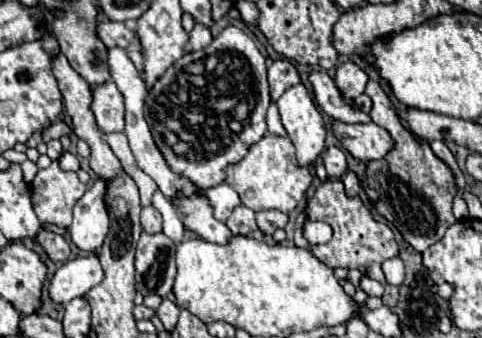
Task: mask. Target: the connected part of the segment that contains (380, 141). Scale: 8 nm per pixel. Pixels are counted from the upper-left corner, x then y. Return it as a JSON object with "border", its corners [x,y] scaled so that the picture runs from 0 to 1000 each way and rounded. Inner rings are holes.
{"border":[[[691,358],[691,399],[703,411],[707,435],[720,441],[737,470],[774,476],[799,464],[815,441],[811,399],[778,364],[712,364]]]}

